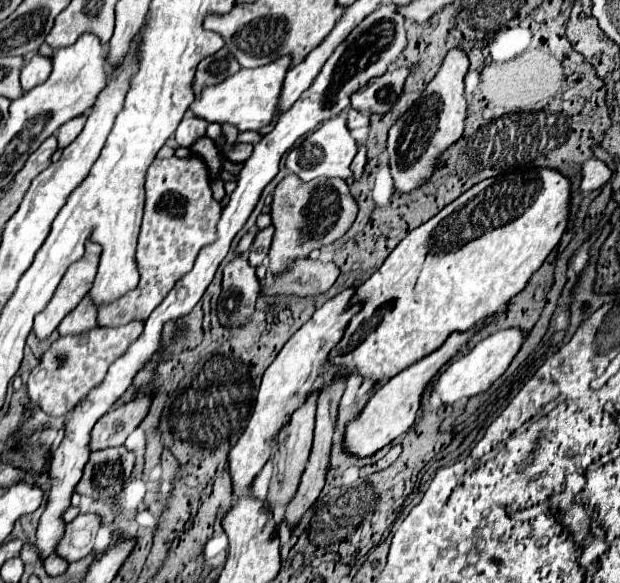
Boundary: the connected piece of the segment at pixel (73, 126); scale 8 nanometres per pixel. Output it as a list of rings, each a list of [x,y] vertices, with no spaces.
[[[78,116],[78,118],[66,122],[64,126],[60,126],[60,130],[56,134],[56,138],[58,138],[58,150],[64,150],[68,144],[72,144],[72,140],[76,140],[80,130],[84,128],[84,120],[86,120],[86,116]]]

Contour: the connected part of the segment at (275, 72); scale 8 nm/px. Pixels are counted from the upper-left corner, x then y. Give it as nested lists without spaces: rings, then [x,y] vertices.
[[[282,56],[266,66],[258,66],[254,70],[240,70],[232,74],[228,80],[204,88],[202,96],[190,104],[190,112],[196,118],[206,120],[208,124],[232,124],[240,132],[244,130],[260,130],[272,122],[276,116],[278,96],[282,88],[282,80],[286,76],[286,70],[290,66],[290,58]]]

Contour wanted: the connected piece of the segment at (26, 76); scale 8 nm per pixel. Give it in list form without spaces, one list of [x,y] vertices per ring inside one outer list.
[[[36,54],[24,68],[22,68],[22,74],[20,74],[20,84],[26,90],[34,88],[36,84],[42,84],[48,76],[50,76],[50,70],[52,70],[52,60],[50,58],[44,58],[40,54]]]

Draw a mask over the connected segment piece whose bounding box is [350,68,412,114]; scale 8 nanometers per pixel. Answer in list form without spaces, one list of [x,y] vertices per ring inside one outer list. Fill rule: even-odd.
[[[396,68],[396,70],[388,70],[380,78],[372,78],[362,90],[350,96],[352,108],[364,114],[388,112],[396,102],[396,98],[400,96],[402,84],[410,72],[412,68]]]

